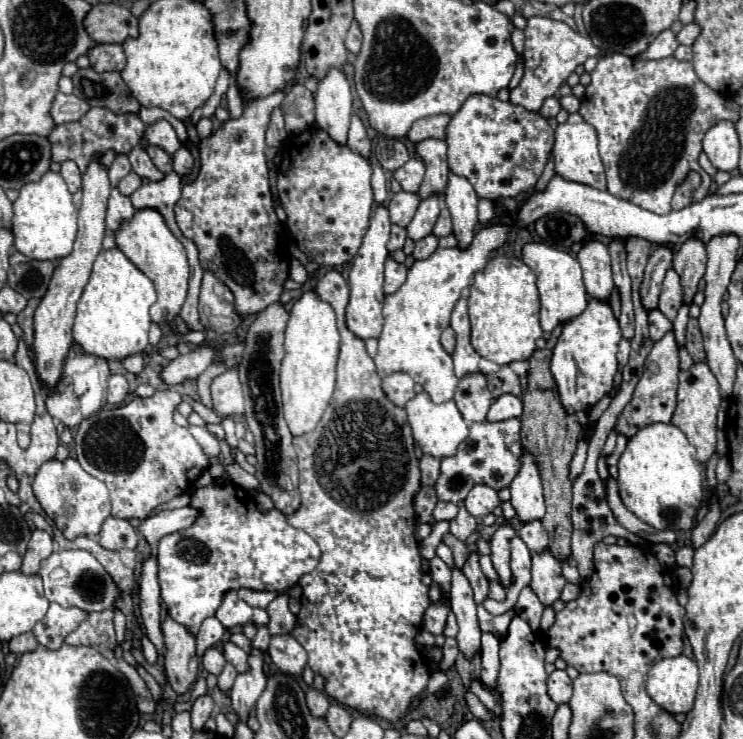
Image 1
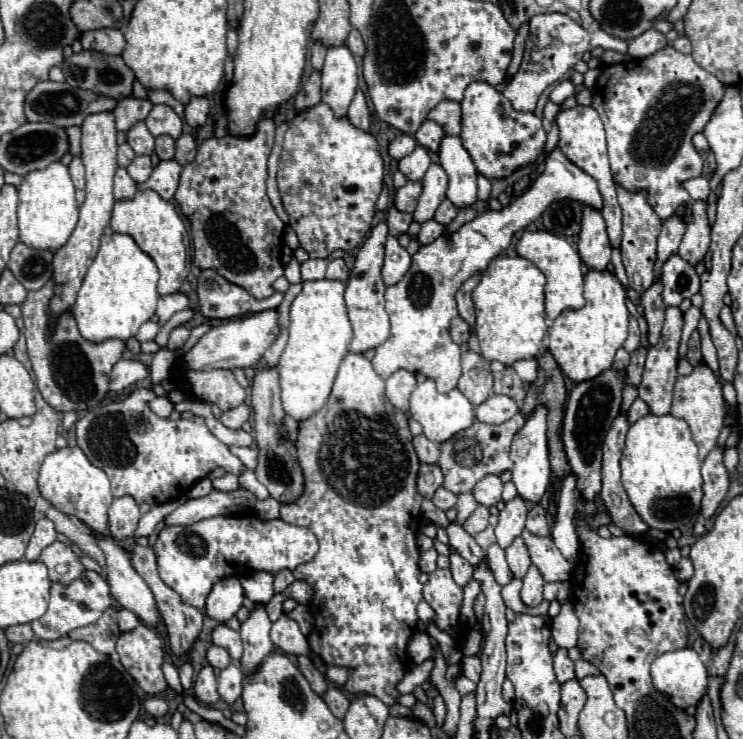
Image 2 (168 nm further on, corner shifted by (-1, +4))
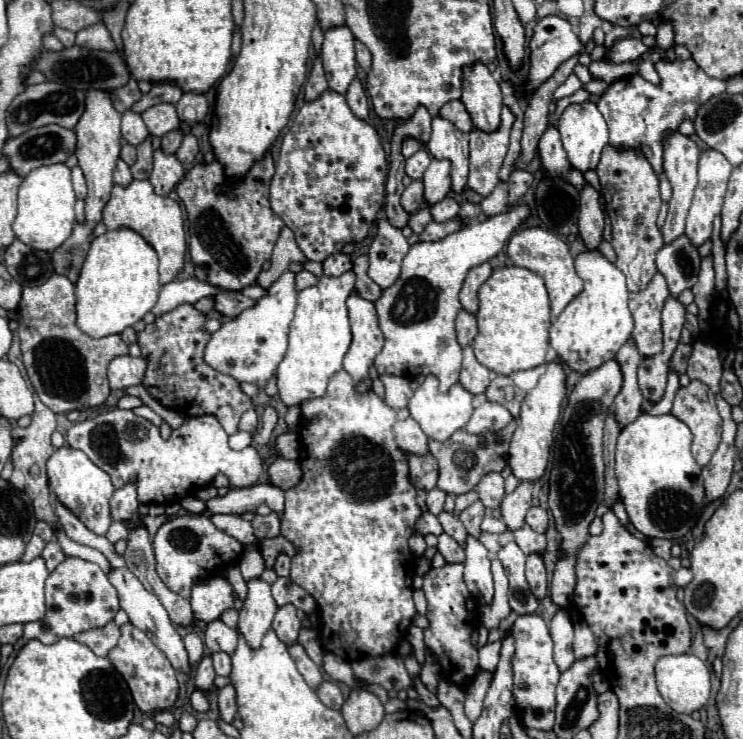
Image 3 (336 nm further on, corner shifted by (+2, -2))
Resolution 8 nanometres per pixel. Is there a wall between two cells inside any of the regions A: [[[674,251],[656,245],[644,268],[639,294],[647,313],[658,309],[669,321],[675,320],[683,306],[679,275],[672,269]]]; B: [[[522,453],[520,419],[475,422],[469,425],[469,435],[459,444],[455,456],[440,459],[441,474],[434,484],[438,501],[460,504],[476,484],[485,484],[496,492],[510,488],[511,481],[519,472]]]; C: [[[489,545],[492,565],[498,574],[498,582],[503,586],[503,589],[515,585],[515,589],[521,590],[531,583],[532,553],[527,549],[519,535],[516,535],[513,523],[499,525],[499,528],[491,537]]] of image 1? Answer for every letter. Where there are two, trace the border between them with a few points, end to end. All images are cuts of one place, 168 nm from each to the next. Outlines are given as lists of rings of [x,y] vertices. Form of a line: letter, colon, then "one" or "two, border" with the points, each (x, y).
A: two, border (671, 269), (665, 273), (660, 286), (657, 300), (658, 308)
B: one
C: two, border (515, 534), (509, 541), (509, 566), (514, 584)

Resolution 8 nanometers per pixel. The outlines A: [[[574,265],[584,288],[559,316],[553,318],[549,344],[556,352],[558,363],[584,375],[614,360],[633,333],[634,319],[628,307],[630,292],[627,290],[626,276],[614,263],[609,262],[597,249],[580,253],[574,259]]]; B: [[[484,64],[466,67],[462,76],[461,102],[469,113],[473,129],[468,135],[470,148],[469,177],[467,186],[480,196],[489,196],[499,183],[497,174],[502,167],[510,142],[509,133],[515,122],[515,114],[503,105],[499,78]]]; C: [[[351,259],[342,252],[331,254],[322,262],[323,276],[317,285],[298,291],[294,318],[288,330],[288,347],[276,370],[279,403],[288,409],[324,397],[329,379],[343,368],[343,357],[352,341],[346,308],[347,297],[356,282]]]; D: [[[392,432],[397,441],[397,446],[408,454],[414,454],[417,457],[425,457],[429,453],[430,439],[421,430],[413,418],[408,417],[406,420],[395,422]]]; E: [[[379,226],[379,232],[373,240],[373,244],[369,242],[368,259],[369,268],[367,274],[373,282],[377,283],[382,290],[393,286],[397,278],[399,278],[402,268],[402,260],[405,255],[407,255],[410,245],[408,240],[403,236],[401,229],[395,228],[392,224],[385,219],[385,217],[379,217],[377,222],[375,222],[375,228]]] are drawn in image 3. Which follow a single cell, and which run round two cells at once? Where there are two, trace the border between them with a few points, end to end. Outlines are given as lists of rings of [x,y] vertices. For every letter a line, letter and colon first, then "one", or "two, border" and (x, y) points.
A: one
B: two, border (503, 106), (500, 111), (500, 125), (495, 131), (485, 132), (480, 129), (474, 129)
C: two, border (351, 271), (345, 271), (335, 277), (323, 275)
D: one
E: one

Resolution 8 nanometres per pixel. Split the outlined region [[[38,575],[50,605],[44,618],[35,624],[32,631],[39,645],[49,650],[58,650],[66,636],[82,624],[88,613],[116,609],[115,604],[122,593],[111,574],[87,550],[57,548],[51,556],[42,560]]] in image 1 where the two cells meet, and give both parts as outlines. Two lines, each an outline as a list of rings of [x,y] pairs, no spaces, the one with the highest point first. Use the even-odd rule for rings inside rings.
[[[57,548],[51,556],[42,560],[38,575],[42,579],[44,596],[50,602],[56,602],[63,607],[80,608],[83,612],[103,612],[116,609],[122,591],[111,574],[93,554],[87,550],[63,550]]]
[[[50,602],[44,618],[33,627],[33,635],[40,646],[49,650],[58,650],[64,644],[66,636],[82,624],[88,616],[80,608],[63,607]]]

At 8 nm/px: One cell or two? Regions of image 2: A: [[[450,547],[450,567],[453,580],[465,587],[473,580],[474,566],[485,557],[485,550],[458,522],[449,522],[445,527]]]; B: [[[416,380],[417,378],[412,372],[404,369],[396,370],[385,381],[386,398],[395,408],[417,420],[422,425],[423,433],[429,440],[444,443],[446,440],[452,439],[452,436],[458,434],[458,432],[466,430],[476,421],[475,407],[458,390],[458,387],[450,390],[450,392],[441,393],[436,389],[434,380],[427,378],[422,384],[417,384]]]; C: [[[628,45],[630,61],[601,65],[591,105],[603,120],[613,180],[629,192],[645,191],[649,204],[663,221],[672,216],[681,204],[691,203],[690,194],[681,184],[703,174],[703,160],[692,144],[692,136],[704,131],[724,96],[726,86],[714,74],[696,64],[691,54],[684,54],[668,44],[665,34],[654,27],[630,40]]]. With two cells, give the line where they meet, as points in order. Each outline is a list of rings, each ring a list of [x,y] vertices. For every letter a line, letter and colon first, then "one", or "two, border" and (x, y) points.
A: two, border (450, 547), (453, 547), (472, 567)
B: two, border (417, 384), (409, 395), (407, 412)
C: two, border (668, 44), (649, 55), (631, 59)

